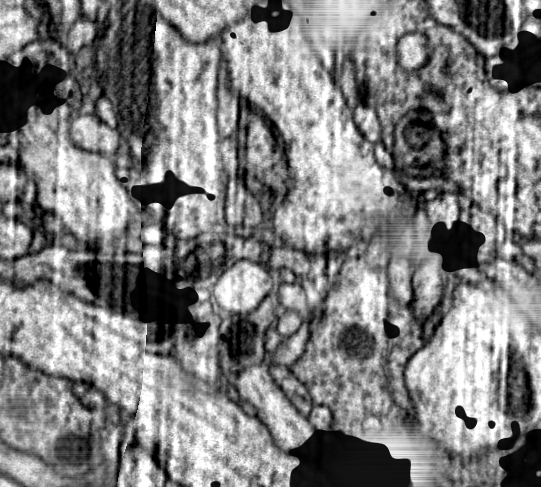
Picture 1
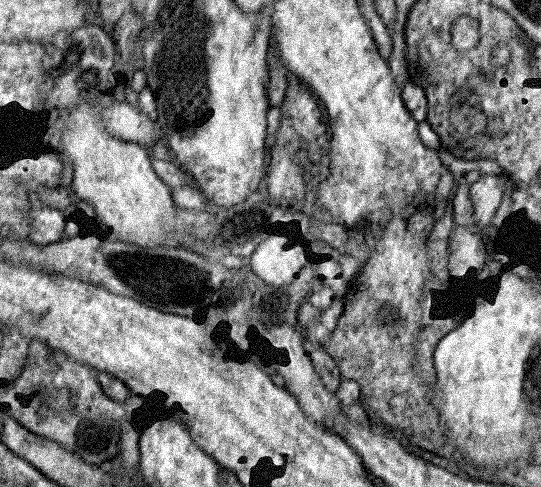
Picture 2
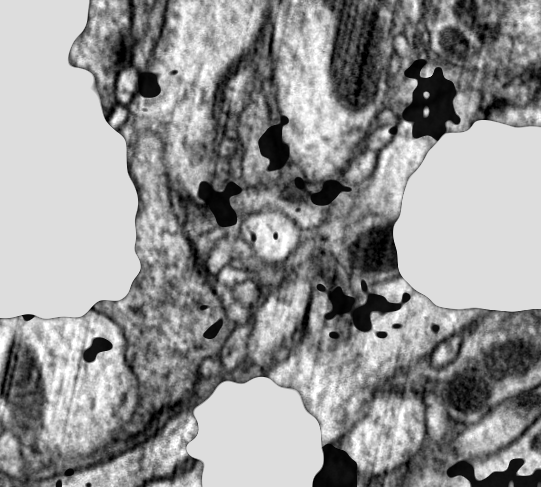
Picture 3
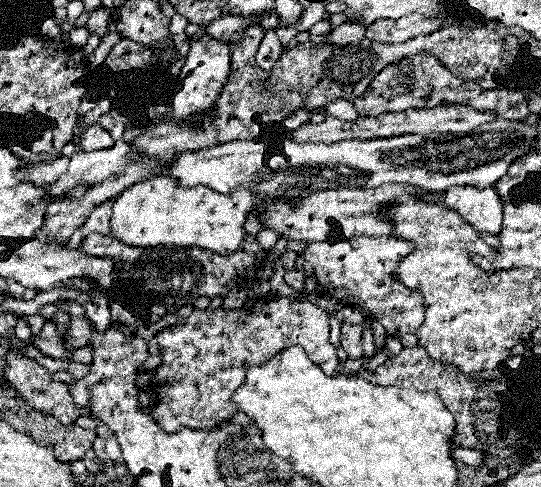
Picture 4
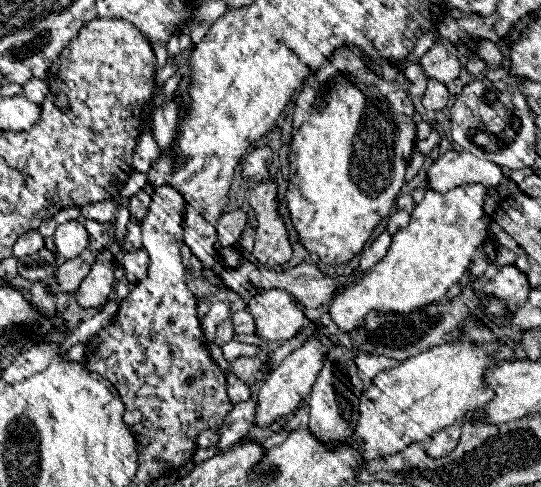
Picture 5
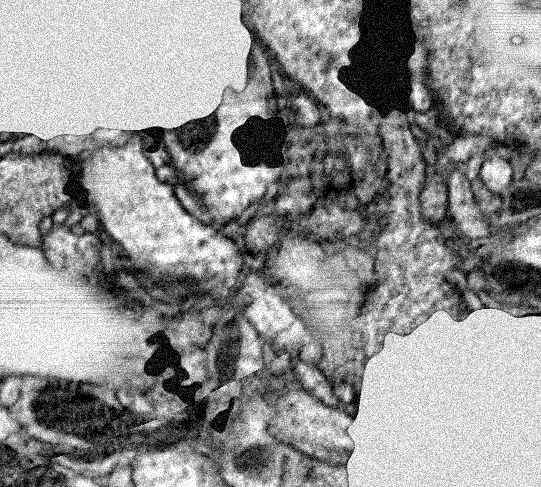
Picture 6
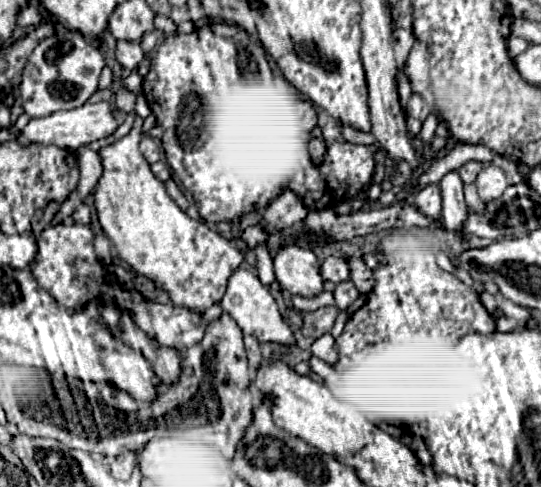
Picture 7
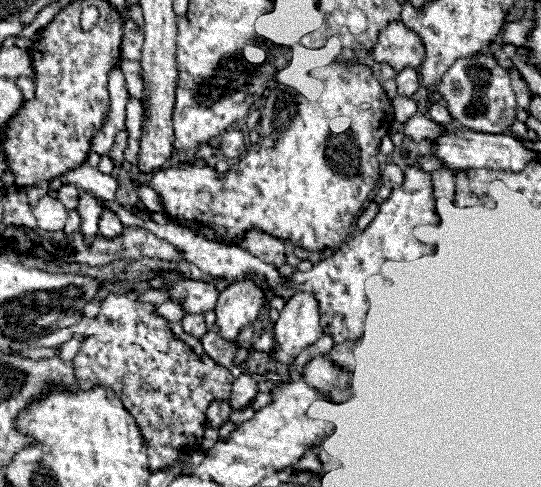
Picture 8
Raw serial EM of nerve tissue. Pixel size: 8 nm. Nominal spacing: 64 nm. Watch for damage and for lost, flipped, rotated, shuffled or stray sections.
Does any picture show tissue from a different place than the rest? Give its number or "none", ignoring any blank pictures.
4

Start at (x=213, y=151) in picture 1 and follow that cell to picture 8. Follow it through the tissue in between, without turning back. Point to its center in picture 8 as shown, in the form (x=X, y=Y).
(x=317, y=163)

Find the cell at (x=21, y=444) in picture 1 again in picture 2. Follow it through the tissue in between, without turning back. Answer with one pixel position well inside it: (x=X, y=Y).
(x=54, y=397)

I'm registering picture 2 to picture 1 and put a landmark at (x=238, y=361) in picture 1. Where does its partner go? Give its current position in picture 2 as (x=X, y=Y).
(x=269, y=330)

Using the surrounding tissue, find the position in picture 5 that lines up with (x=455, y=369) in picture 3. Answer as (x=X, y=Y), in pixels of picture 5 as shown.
(x=454, y=458)

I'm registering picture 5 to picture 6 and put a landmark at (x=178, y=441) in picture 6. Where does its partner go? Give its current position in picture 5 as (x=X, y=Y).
(x=374, y=478)

